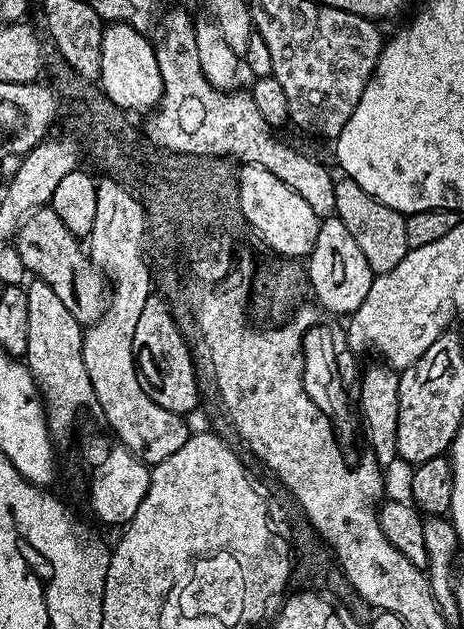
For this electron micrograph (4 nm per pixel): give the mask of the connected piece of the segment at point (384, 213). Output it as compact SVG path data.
M344 176L337 181L334 188L334 204L336 205L335 217L346 224L350 236L362 248L362 256L366 256L366 264L370 264L373 275L390 272L409 252L408 237L406 236L406 217L394 208L374 200L366 188L358 188L353 178Z

